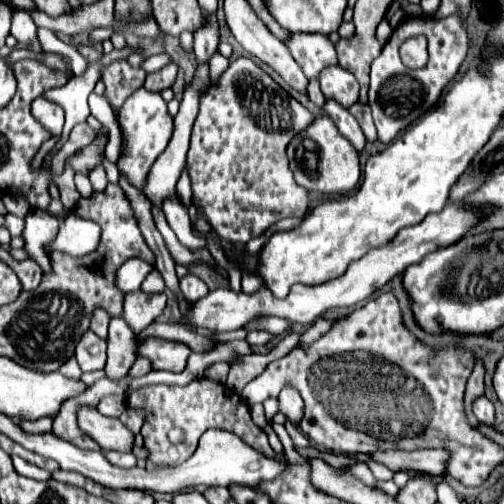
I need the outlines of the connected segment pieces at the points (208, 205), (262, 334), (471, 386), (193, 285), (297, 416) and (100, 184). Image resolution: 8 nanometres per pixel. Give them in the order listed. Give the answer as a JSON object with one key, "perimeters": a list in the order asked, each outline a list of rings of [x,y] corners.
{"perimeters":[[[[249,57],[233,61],[219,85],[211,85],[201,97],[187,163],[195,205],[203,209],[219,237],[247,243],[281,219],[305,217],[307,191],[295,183],[285,147],[313,119],[313,113],[289,97]]],[[[251,331],[249,337],[247,337],[247,341],[249,341],[251,345],[267,345],[269,341],[275,341],[275,339],[277,339],[277,337],[271,335],[271,333],[267,333],[267,331]]],[[[475,359],[475,369],[473,369],[471,377],[469,377],[467,393],[465,393],[465,411],[467,411],[467,413],[471,413],[471,403],[473,403],[473,399],[483,395],[483,377],[485,377],[483,361],[481,361],[481,359]]],[[[189,273],[181,279],[181,291],[183,291],[183,295],[187,297],[187,301],[191,301],[191,303],[199,301],[203,295],[207,295],[207,293],[209,293],[207,285],[205,285],[199,277],[189,275]]],[[[285,385],[279,393],[279,411],[289,417],[289,421],[299,423],[303,417],[303,399],[295,387]]],[[[97,167],[97,171],[93,171],[89,175],[89,179],[91,179],[91,185],[93,185],[93,191],[95,193],[105,191],[105,187],[107,187],[107,175],[105,175],[105,169],[103,167]]]]}

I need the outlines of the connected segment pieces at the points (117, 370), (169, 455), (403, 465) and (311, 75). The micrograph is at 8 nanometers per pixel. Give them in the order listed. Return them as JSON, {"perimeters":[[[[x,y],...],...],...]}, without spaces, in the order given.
{"perimeters":[[[[115,317],[109,323],[107,341],[109,347],[107,347],[105,371],[109,379],[117,381],[129,373],[129,367],[135,361],[135,333],[121,317]]],[[[193,379],[185,387],[171,387],[171,385],[147,385],[143,389],[137,389],[129,395],[127,405],[133,409],[145,409],[147,419],[141,427],[141,435],[145,439],[145,447],[151,451],[149,461],[155,465],[181,465],[187,461],[195,449],[199,437],[207,429],[225,429],[235,435],[241,435],[241,439],[255,447],[255,451],[267,455],[269,459],[275,457],[275,451],[269,447],[267,435],[263,429],[259,429],[249,415],[249,407],[241,401],[241,397],[233,391],[229,391],[225,385],[209,379]]],[[[427,449],[427,451],[375,451],[369,457],[391,471],[427,471],[443,475],[443,463],[447,461],[447,451]]],[[[291,35],[285,45],[301,65],[307,79],[315,79],[325,67],[337,65],[335,47],[325,35]]]]}

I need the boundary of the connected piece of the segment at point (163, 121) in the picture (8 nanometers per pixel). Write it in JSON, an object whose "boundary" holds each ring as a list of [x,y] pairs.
{"boundary":[[[141,87],[131,97],[125,99],[123,107],[117,113],[117,121],[121,125],[121,135],[123,135],[123,147],[121,147],[121,155],[117,159],[117,167],[131,185],[135,185],[139,191],[143,191],[151,165],[157,161],[157,157],[165,151],[167,143],[171,141],[173,119],[167,113],[167,103],[161,99],[161,95],[149,93],[147,89]]]}

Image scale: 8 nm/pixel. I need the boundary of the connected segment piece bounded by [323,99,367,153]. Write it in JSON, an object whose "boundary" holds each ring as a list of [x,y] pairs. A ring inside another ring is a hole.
{"boundary":[[[327,99],[323,111],[335,121],[339,133],[345,139],[349,139],[349,143],[361,153],[363,147],[365,147],[365,143],[367,143],[367,139],[365,139],[365,135],[363,135],[363,131],[359,127],[359,123],[355,121],[355,117],[347,109],[343,109],[339,103],[335,103],[333,99]]]}

